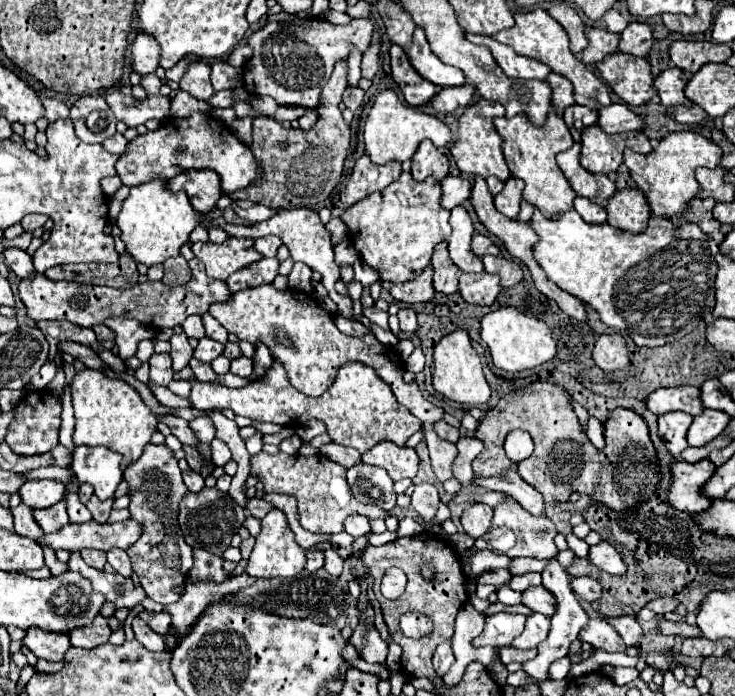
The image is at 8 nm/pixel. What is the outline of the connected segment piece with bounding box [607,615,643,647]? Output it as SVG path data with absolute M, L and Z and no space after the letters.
M627 615L627 617L611 617L611 619L607 619L607 623L623 637L623 641L625 641L627 647L635 645L641 639L641 633L643 631L641 631L641 625L635 621L633 615Z

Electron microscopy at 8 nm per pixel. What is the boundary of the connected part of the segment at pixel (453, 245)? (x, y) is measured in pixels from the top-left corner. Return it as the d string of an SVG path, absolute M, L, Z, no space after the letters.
M459 205L451 211L451 219L449 219L453 233L449 239L449 255L451 261L465 273L481 273L483 271L483 263L477 255L471 253L471 237L473 237L473 223L469 213Z

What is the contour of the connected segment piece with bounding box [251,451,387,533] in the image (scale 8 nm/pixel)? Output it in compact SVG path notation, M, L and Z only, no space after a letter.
M261 451L251 457L251 473L255 473L261 479L265 493L295 495L299 501L301 527L311 533L341 533L345 517L353 513L365 515L369 519L387 517L387 513L383 509L377 509L377 505L359 503L347 485L345 467L341 467L339 463L333 463L331 459L323 455L303 457L303 455L287 455L281 451L277 455L269 455Z

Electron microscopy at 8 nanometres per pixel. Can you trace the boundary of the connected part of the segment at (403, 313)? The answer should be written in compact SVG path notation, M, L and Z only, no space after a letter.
M409 307L399 309L397 317L399 317L399 327L401 327L401 331L409 331L409 333L411 333L411 331L417 329L417 313L415 313L413 309L409 309Z

